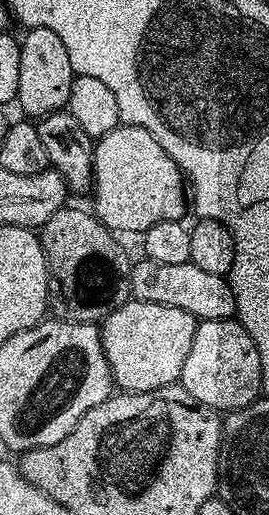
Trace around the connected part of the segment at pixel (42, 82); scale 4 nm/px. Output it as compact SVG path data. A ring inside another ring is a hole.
M31 27L25 32L26 36L21 36L18 48L20 49L20 89L18 90L18 97L16 100L17 106L22 106L23 116L26 117L41 117L44 115L50 115L54 111L63 110L69 104L70 94L72 93L72 81L74 80L75 74L72 69L72 61L68 57L68 49L64 49L64 41L60 41L60 37L56 37L56 33L52 33L52 29L47 27Z

